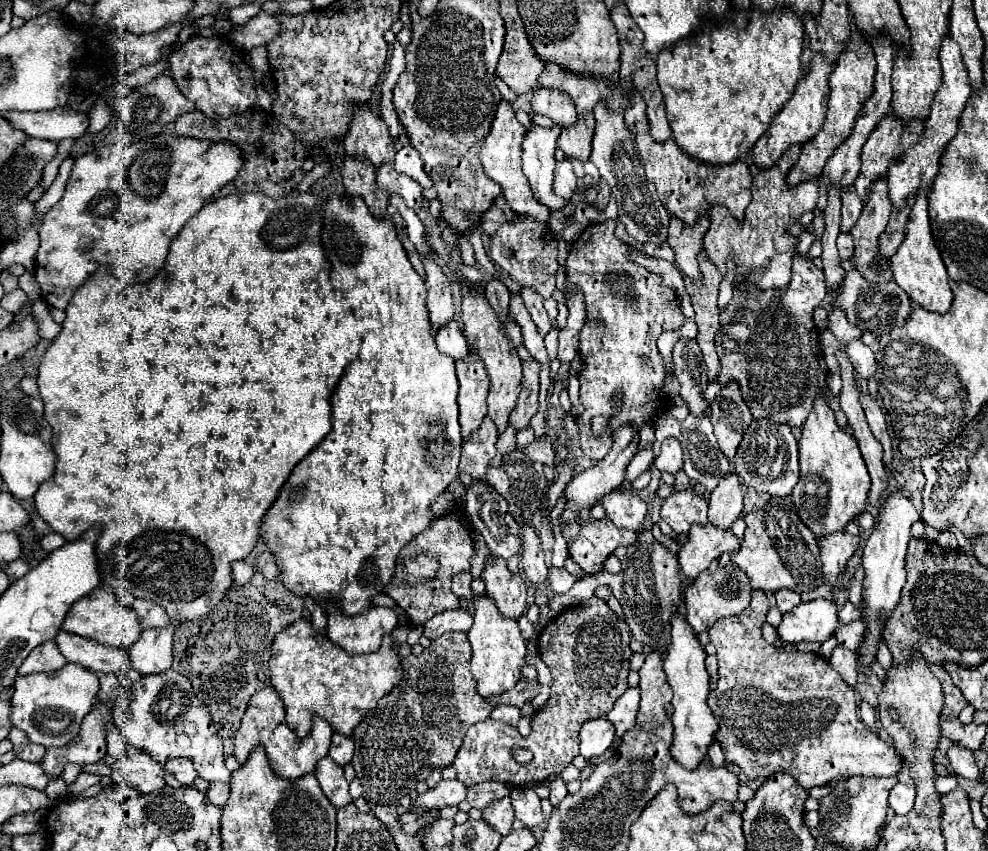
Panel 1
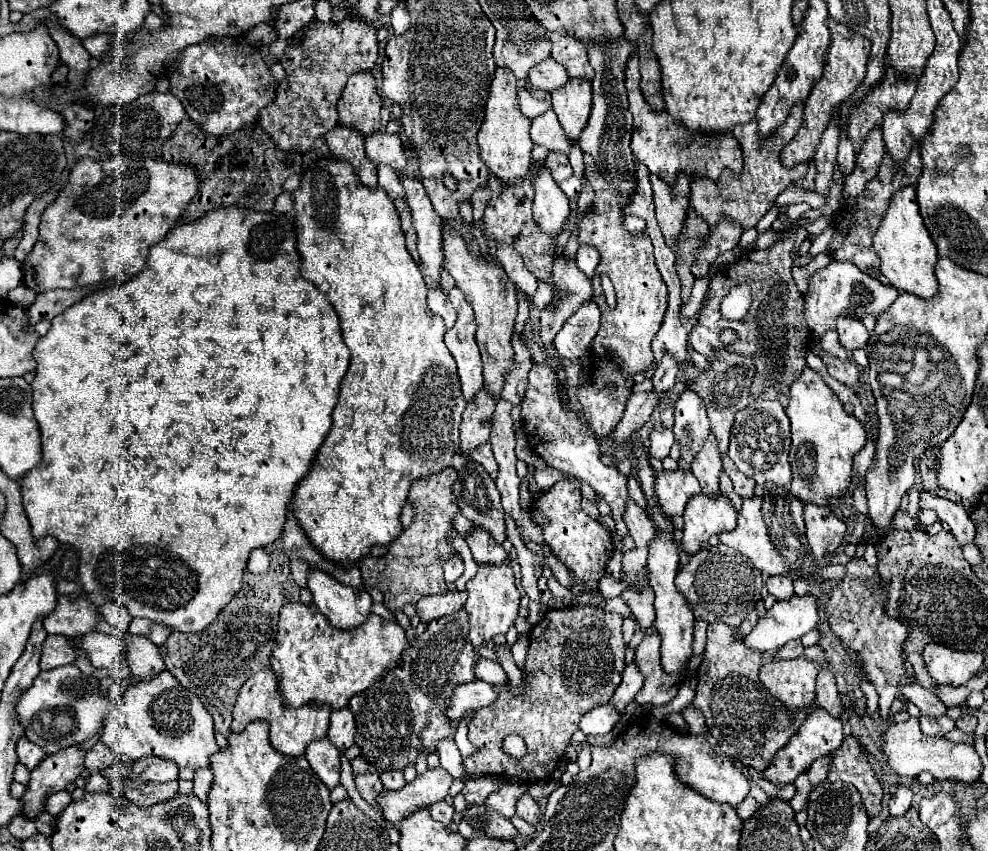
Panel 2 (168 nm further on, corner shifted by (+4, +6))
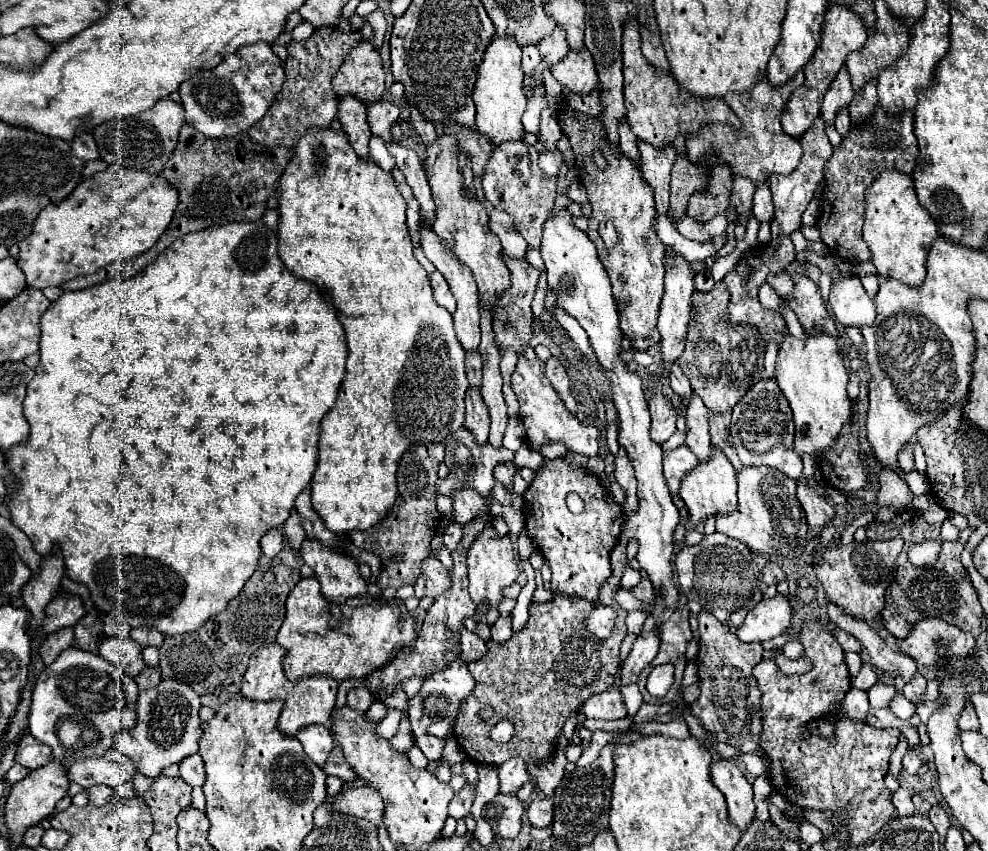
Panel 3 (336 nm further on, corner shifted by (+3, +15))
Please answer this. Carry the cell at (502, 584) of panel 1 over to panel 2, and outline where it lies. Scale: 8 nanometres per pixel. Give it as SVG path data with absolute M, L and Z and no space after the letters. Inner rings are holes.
M480 527L474 529L466 543L478 565L504 565L508 561L508 553L504 551L504 547L498 545L492 535Z

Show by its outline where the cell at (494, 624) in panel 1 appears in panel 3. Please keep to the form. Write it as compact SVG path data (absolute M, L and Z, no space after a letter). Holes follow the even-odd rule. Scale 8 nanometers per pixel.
M485 526L477 534L477 538L473 540L467 552L467 570L469 570L469 594L473 602L481 604L481 600L489 600L491 608L497 608L499 602L503 600L503 588L513 584L519 576L519 568L509 536L499 536L493 526Z

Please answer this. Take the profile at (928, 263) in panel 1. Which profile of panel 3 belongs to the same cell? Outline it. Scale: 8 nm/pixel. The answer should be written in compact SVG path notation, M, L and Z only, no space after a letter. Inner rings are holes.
M883 170L881 178L865 192L865 224L863 224L863 238L871 250L871 262L875 264L877 272L883 278L895 278L899 282L905 282L909 286L919 286L925 280L925 260L931 248L931 242L937 238L937 226L933 224L931 216L923 210L915 196L913 180L911 176L899 172L899 170Z

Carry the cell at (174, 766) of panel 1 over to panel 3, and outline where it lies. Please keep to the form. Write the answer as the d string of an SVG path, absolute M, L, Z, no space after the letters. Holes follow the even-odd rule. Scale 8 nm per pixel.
M111 748L101 758L75 762L67 770L67 778L83 786L85 790L95 784L107 784L111 788L117 788L119 784L127 782L133 774L135 774L135 764L123 752L117 752L117 748Z

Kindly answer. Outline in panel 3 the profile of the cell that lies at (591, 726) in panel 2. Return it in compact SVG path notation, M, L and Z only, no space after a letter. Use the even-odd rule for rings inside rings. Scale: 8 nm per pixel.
M605 690L597 696L591 696L583 704L583 714L587 718L599 718L599 720L619 720L627 716L625 704L621 700L621 694L617 690Z

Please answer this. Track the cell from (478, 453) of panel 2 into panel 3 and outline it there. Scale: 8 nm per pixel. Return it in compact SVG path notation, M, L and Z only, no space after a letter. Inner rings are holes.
M467 388L465 406L465 428L473 432L479 444L485 444L489 436L489 414L479 388Z

